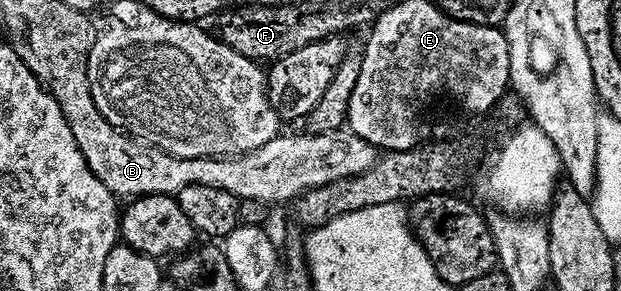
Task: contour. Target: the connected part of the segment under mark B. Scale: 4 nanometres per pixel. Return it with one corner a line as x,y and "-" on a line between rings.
93,97
91,100
60,100
58,106
70,126
74,130
74,138
90,166
90,170
102,182
102,186
110,189
117,198
135,198
150,194
166,194
167,196
181,192
186,186
218,186
218,190
226,190
238,199
258,198
269,206
276,206
283,200
295,201
302,192
311,188
325,186
335,179
360,175
370,170
378,159
378,150
370,142
358,138
347,127
332,132
313,132
306,136
275,136
266,146
248,152
245,156
199,156
198,158
178,158
161,148
153,148
139,139
125,134
105,113
101,105

